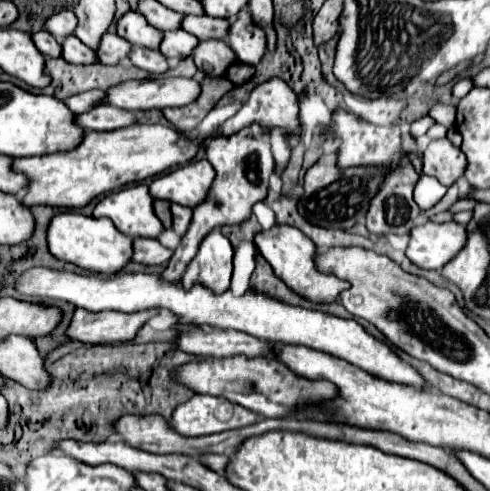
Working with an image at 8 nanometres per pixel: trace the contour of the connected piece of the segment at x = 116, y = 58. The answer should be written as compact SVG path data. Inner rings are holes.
M106 34L100 42L100 48L96 50L98 58L102 64L108 64L108 66L114 66L114 64L120 64L124 58L128 58L132 50L132 44L126 42L124 38L116 36L116 34Z

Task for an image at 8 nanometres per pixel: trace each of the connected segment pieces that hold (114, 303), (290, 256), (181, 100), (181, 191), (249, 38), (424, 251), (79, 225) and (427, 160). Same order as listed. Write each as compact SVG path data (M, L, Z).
M30 268L26 274L22 274L16 288L18 292L28 294L28 296L58 298L58 300L66 300L78 308L86 308L92 312L100 312L100 310L138 312L138 310L148 310L148 308L168 308L182 318L182 324L210 324L222 330L246 332L254 338L262 338L268 342L300 344L300 346L328 352L332 356L348 360L350 364L370 374L376 374L380 378L412 384L422 390L428 390L428 386L422 382L420 374L412 366L402 362L384 342L372 338L358 322L296 308L256 290L250 290L240 298L234 298L230 290L226 290L220 296L214 296L208 288L200 284L196 284L192 290L186 292L182 284L168 284L160 280L158 274L118 274L114 278L104 278L104 276L82 276L82 274L72 274L72 272L58 272L50 268Z
M272 226L268 232L260 232L254 238L260 254L270 262L278 278L282 278L298 296L314 302L314 304L332 304L338 302L338 294L350 286L348 282L342 282L340 278L334 278L334 274L322 274L314 266L314 242L306 238L302 232L298 232L294 226Z
M150 78L150 80L130 80L114 86L106 92L106 102L124 110L164 110L170 106L186 106L198 98L198 78Z
M198 160L158 176L150 184L150 194L154 198L162 198L176 202L180 206L194 208L196 202L206 200L212 180L214 180L212 164L208 160Z
M242 10L232 18L226 42L236 52L238 60L250 66L256 66L266 52L266 34L260 26L254 26L248 10Z
M426 222L412 228L406 256L420 268L438 270L466 244L466 228L458 222Z
M62 212L52 218L48 228L48 248L56 258L98 274L120 272L132 260L134 254L132 240L122 236L108 218L92 218L76 212Z
M448 138L434 140L422 154L424 174L436 178L444 186L452 186L466 172L466 156L460 148L452 146Z

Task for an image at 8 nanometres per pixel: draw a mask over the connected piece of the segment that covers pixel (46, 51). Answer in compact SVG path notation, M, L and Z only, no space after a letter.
M40 30L40 32L32 34L32 40L44 56L50 56L50 58L60 58L62 56L62 44L56 42L54 36L50 36L46 30Z

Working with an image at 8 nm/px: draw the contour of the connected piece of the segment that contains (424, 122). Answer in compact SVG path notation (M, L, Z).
M424 116L424 118L416 120L416 122L412 122L412 126L410 126L410 132L412 132L412 136L414 136L414 138L418 138L418 136L426 134L426 132L428 132L428 128L430 128L432 124L434 124L434 120L432 120L430 116Z

